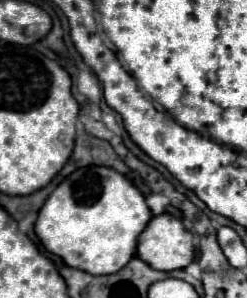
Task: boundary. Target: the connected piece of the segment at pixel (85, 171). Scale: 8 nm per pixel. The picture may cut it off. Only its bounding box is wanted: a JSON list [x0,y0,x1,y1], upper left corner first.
[35,166,151,274]

